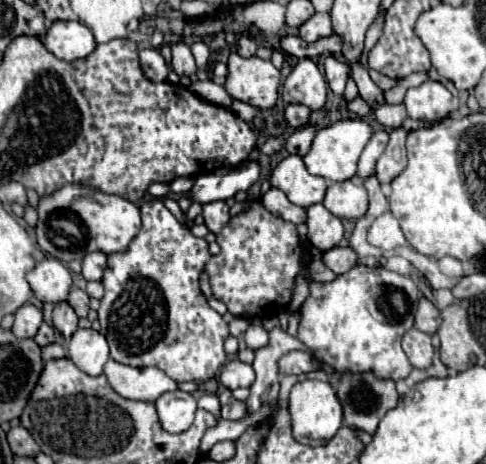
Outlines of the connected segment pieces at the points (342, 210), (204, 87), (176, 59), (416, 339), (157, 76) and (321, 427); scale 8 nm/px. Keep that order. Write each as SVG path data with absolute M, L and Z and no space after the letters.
M341 181L329 183L323 205L339 219L357 221L367 213L367 191L361 183Z
M207 79L207 81L195 81L189 89L193 89L201 99L205 99L209 103L215 103L215 105L221 105L221 107L227 107L227 109L233 103L233 99L227 95L227 91L221 85L213 83L211 79Z
M175 43L171 47L173 51L173 61L171 61L171 69L177 73L177 75L189 75L193 77L197 73L197 67L195 67L195 59L191 55L191 49L189 45L185 43Z
M409 329L401 339L401 347L413 367L417 367L417 369L431 367L433 345L431 345L431 337L427 333L423 333L419 329Z
M153 47L141 49L139 59L141 59L141 69L143 69L147 79L151 79L151 81L167 81L169 67L167 67L165 59L161 57L161 53L157 49L153 49Z
M305 379L293 385L289 395L289 413L293 419L293 437L299 443L329 441L343 423L341 403L337 401L333 387L327 381L319 381L319 379Z

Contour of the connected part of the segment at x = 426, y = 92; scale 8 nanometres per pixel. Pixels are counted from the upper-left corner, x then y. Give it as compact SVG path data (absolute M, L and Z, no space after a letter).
M427 79L423 85L407 89L405 109L411 119L435 121L445 119L457 111L457 97L453 97L443 83Z

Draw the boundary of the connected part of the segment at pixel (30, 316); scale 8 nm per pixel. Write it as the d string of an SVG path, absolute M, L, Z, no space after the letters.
M27 303L23 307L19 307L15 311L15 323L13 323L13 333L17 333L17 337L27 339L27 337L35 337L39 325L43 323L43 313L39 307Z

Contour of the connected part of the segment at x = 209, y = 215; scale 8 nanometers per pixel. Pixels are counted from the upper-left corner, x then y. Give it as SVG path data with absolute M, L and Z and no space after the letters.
M213 201L209 205L203 205L203 219L205 219L207 229L217 235L231 219L227 203L225 201Z

